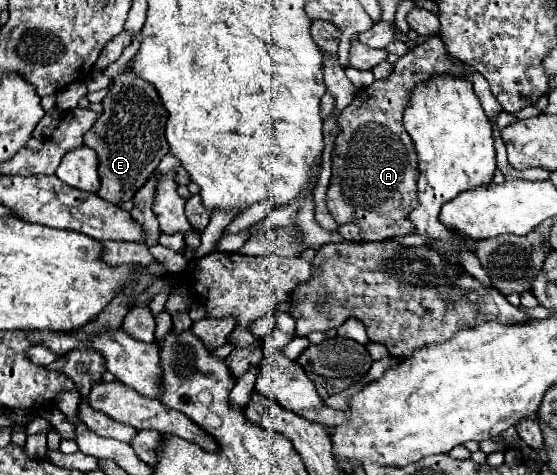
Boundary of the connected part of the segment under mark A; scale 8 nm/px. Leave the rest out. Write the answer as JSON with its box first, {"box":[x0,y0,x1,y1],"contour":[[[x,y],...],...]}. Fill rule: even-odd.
{"box":[326,37,502,241],"contour":[[[430,37],[408,55],[400,57],[388,79],[374,81],[356,93],[354,101],[340,113],[340,133],[332,151],[332,179],[328,185],[326,201],[338,225],[356,223],[364,241],[384,241],[394,235],[412,233],[406,215],[418,203],[416,181],[418,161],[414,143],[402,125],[404,109],[408,107],[410,93],[418,83],[430,81],[438,75],[454,75],[472,83],[488,117],[498,117],[502,107],[492,95],[490,85],[478,71],[464,71],[464,63],[452,59],[440,37]]]}

